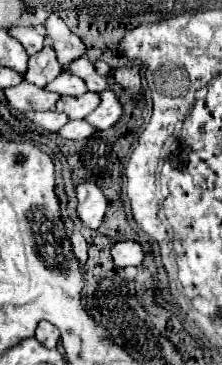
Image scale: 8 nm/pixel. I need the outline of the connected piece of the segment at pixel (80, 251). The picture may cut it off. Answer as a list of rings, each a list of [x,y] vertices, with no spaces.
[[[75,232],[75,234],[71,236],[71,246],[73,246],[75,258],[81,260],[79,266],[83,266],[85,260],[87,260],[87,242],[85,242],[85,238],[81,236],[81,232]]]

